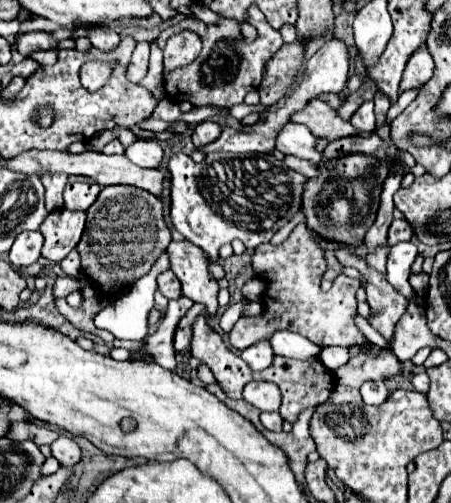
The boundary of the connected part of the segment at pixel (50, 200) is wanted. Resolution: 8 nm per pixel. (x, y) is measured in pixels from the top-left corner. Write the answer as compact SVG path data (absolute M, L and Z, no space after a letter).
M45 175L41 177L45 185L45 207L49 211L55 211L63 207L63 189L67 183L67 175Z

